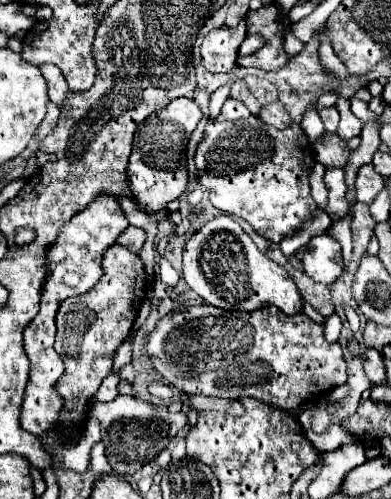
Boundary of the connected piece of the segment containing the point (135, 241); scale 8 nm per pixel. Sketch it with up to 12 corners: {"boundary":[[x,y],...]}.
{"boundary":[[132,227],[118,237],[116,243],[140,253],[146,233]]}

